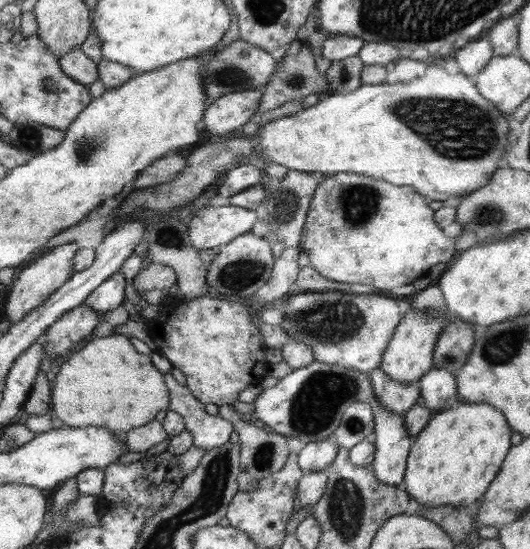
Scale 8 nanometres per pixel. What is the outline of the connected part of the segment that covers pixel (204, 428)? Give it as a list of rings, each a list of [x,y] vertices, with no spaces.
[[[170,372],[162,376],[169,389],[169,409],[183,417],[194,446],[210,450],[229,441],[233,431],[231,421],[218,414],[208,414],[205,404],[200,403],[186,386],[178,384]]]

